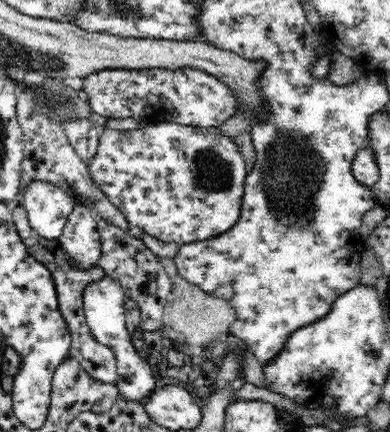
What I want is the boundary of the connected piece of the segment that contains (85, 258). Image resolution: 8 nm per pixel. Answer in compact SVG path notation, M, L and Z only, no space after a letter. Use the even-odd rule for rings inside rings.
M82 204L74 207L66 220L62 236L57 239L74 267L91 269L97 266L101 242L96 217L88 207Z

